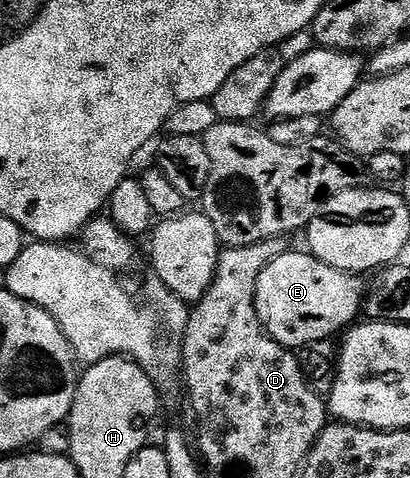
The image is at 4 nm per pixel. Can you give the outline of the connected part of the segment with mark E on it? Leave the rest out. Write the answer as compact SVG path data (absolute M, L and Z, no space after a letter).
M290 250L278 254L257 280L255 307L259 322L270 338L288 348L334 339L335 333L346 331L360 317L365 306L364 279L333 268L310 252Z

